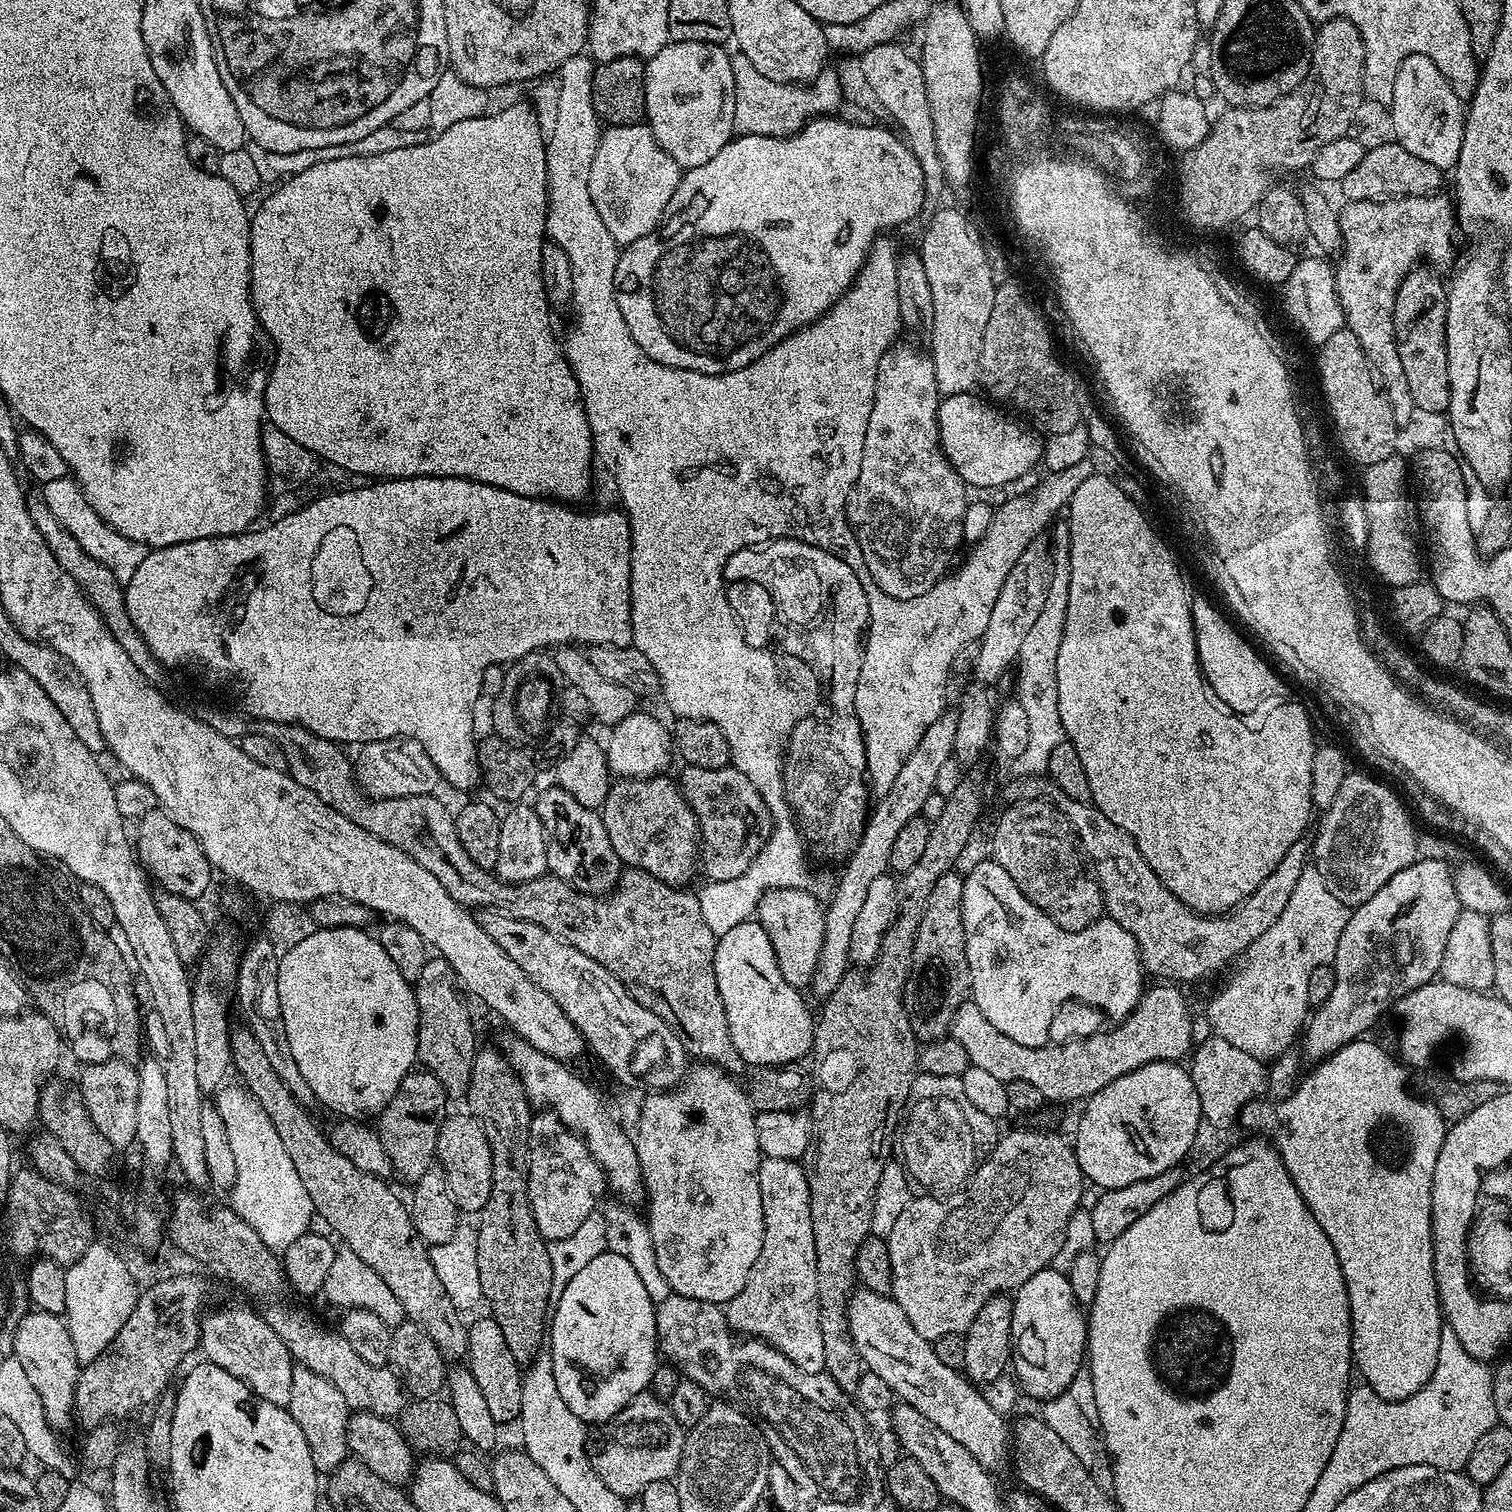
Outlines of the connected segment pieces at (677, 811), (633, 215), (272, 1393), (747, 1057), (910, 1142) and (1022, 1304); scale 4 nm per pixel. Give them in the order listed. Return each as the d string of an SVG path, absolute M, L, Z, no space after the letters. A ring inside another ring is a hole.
M668 774L642 777L640 779L617 779L606 794L606 802L599 809L600 819L606 826L606 834L610 838L610 846L618 854L621 865L629 868L641 868L646 874L658 878L667 884L688 886L692 875L698 872L698 841L700 839L700 823L696 820L692 807L680 793L679 783Z
M647 123L631 124L630 126L608 126L601 131L598 150L594 150L594 162L590 162L590 198L594 202L594 207L606 222L606 230L610 230L610 235L617 244L627 246L633 244L638 238L656 231L660 227L660 222L664 218L664 211L674 198L674 190L678 190L678 182L682 175L682 169L670 154L658 146L651 128Z
M220 1308L217 1312L209 1311L200 1321L199 1351L204 1351L203 1359L207 1363L218 1366L234 1378L242 1381L255 1396L260 1396L266 1402L274 1402L279 1408L287 1408L290 1402L291 1376L294 1361L291 1354L282 1346L282 1338L274 1334L259 1311L251 1312L248 1308Z
M755 919L734 926L730 934L717 939L714 974L734 1050L738 1050L745 1065L788 1066L811 1053L814 1012L800 997L803 996L801 989L790 986L782 978L778 958L774 958L774 946L770 946L770 938L766 938L766 932Z
M917 1075L904 1105L902 1127L898 1132L898 1156L909 1181L928 1194L951 1194L967 1185L973 1172L998 1139L997 1121L978 1110L962 1090L959 1076Z
M1049 1266L1038 1270L1020 1288L1015 1289L1012 1301L1012 1359L1011 1371L1022 1389L1023 1395L1033 1396L1042 1402L1052 1402L1055 1396L1063 1397L1078 1370L1085 1367L1088 1351L1088 1322L1085 1309L1074 1298L1067 1275Z

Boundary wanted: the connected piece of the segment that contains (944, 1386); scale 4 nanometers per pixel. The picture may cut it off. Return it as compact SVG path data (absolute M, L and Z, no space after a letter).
M860 1288L853 1291L848 1297L848 1329L852 1335L854 1346L858 1350L863 1367L869 1372L878 1374L878 1378L886 1381L890 1386L893 1397L899 1398L903 1403L914 1406L918 1414L930 1418L938 1430L946 1430L954 1442L966 1446L974 1458L989 1472L996 1474L1004 1463L1010 1460L1010 1424L1005 1417L998 1414L998 1410L992 1409L986 1402L984 1393L977 1385L973 1384L963 1371L945 1366L936 1353L933 1341L922 1338L914 1326L910 1326L910 1318L902 1314L902 1306L892 1299L891 1295L883 1296L872 1292L868 1288Z

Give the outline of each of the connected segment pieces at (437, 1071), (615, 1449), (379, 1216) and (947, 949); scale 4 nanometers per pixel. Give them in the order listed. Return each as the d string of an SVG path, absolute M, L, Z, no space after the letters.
M433 955L422 966L422 974L418 974L414 982L414 991L418 1006L417 1061L422 1065L423 1071L438 1078L438 1082L449 1094L467 1093L478 1043L476 1044L476 1036L472 1033L468 1008L460 1001L461 993L452 967L440 956Z
M641 1394L634 1397L617 1416L599 1425L587 1437L588 1461L614 1494L625 1498L639 1497L650 1482L672 1480L684 1453L686 1430L668 1409L667 1403L656 1396Z
M233 1029L230 1038L233 1069L240 1074L243 1087L270 1118L278 1138L282 1138L282 1146L286 1146L286 1154L290 1154L290 1162L294 1162L294 1170L298 1170L298 1178L302 1178L302 1186L310 1194L313 1213L340 1235L339 1243L343 1247L354 1250L390 1286L390 1294L394 1294L407 1323L422 1326L447 1361L463 1361L468 1354L468 1324L460 1317L463 1315L454 1302L450 1302L450 1294L446 1294L438 1274L434 1274L428 1257L429 1245L416 1233L409 1205L396 1197L387 1179L358 1170L350 1158L342 1158L334 1150L322 1128L320 1132L319 1126L308 1117L311 1116L309 1109L298 1103L274 1073L251 1031Z
M953 870L942 874L938 882L934 882L934 890L930 890L930 898L926 902L926 914L922 914L922 923L918 926L918 938L914 938L914 958L910 962L910 974L906 982L904 991L904 1009L908 1011L910 1026L917 1041L927 1042L929 1040L943 1040L952 1031L952 1023L956 1017L956 1011L963 1004L969 1003L972 994L972 979L970 978L970 966L966 958L966 938L964 937L964 927L962 926L962 886L964 885L964 876L959 871Z

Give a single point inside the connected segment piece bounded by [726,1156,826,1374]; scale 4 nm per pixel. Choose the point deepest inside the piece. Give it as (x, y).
(779, 1304)

